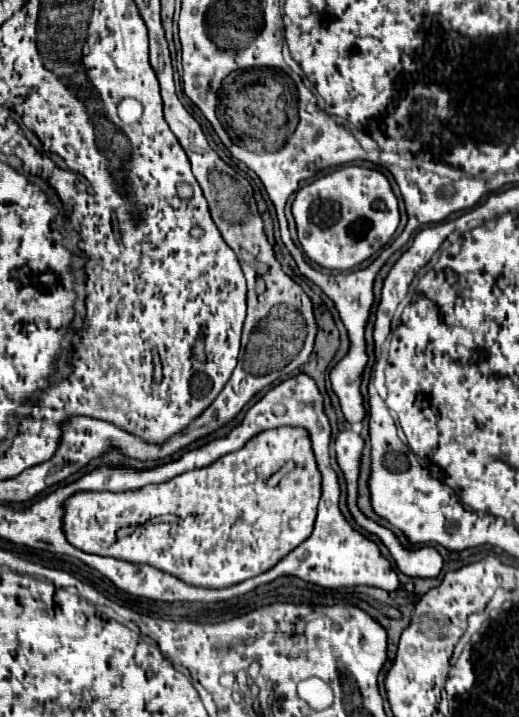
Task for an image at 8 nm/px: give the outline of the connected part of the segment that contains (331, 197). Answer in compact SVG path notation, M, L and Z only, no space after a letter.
M340 167L304 185L292 203L304 253L326 269L346 271L378 253L394 235L400 213L388 179L366 167Z

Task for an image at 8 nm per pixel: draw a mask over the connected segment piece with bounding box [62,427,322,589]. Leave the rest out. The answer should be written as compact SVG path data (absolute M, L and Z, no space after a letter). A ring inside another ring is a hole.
M278 427L258 433L254 439L246 441L242 449L220 457L206 469L192 469L190 473L182 473L158 485L146 485L138 491L128 493L74 493L74 497L70 497L64 505L62 523L66 539L86 553L110 555L134 563L148 563L156 569L180 577L190 585L220 589L268 571L286 553L308 539L314 527L320 493L322 473L316 465L310 435L306 429L298 427ZM288 461L292 465L288 473L282 475L282 481L278 481L274 487L268 487L266 481ZM170 513L178 515L180 519L156 521L158 527L150 525L152 519Z

